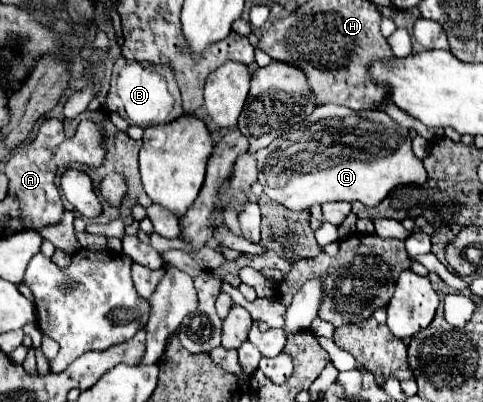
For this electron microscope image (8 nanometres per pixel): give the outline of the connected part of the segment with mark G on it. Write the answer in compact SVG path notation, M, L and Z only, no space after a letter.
M322 104L298 124L298 128L288 130L284 136L272 140L266 148L256 152L258 158L258 180L264 186L264 194L274 202L286 206L288 210L302 212L312 204L324 202L362 202L364 206L378 206L386 194L400 184L420 186L426 180L426 170L422 162L412 152L412 138L408 128L396 124L388 114L380 110L360 110L354 112L346 106Z

